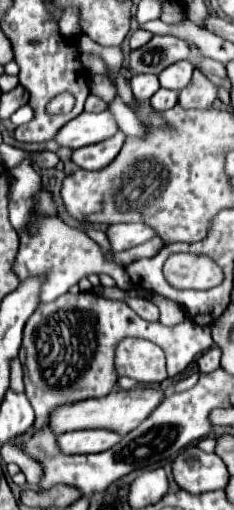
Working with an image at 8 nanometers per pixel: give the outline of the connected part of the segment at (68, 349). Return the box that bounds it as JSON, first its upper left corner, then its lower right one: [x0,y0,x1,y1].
[19,291,213,431]

